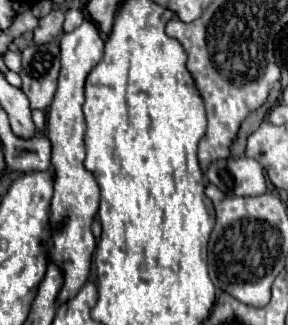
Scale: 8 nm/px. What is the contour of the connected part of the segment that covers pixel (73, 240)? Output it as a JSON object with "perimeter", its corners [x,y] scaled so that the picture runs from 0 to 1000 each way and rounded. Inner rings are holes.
{"perimeter":[[[295,55],[295,68],[253,98],[226,98],[212,111],[212,228],[201,240],[198,289],[170,332],[163,363],[163,418],[184,449],[177,517],[191,529],[184,554],[184,615],[177,615],[177,738],[184,738],[184,806],[219,831],[219,886],[205,898],[205,929],[240,923],[274,898],[274,886],[302,868],[316,788],[330,769],[330,732],[316,720],[316,683],[344,640],[344,572],[302,517],[288,517],[295,480],[295,363],[288,363],[288,314],[295,314],[295,246],[302,228],[344,197],[358,178],[358,117],[330,68]]]}

